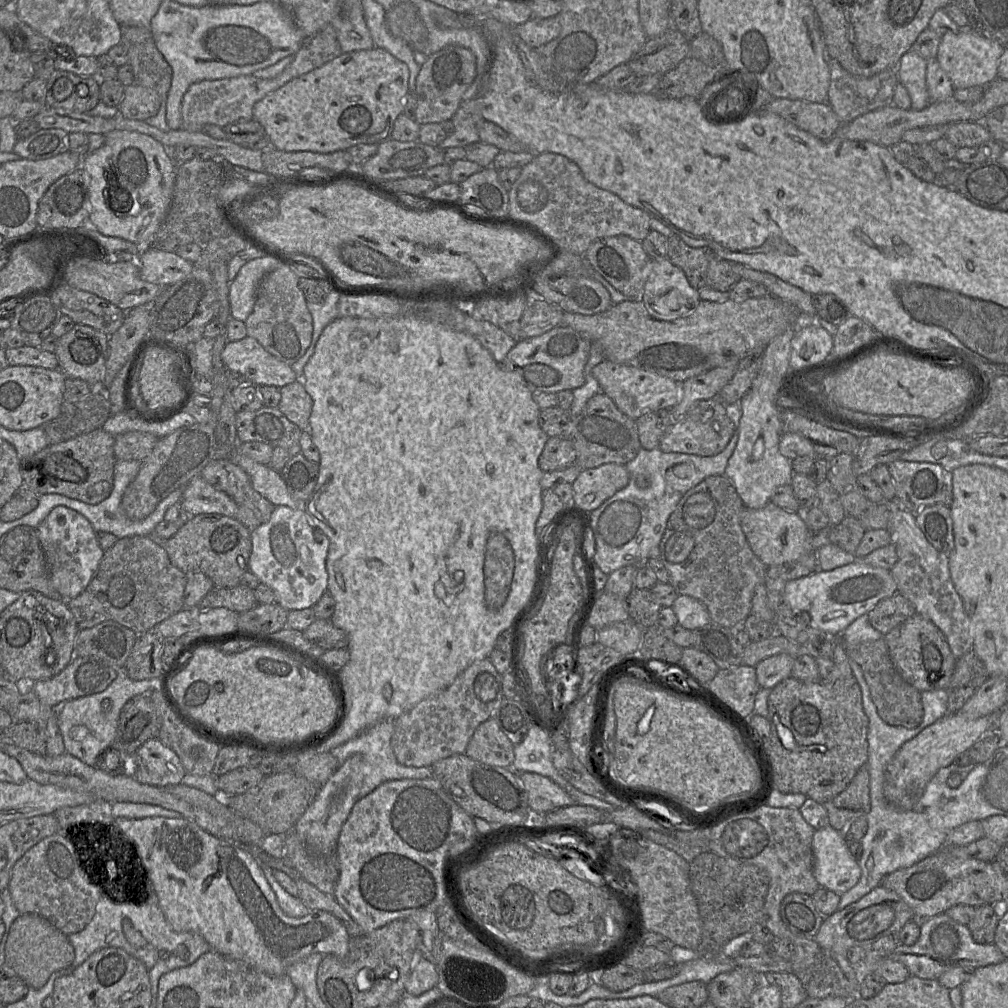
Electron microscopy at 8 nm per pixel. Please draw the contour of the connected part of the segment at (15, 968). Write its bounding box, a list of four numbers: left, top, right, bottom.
[5,914,75,989]

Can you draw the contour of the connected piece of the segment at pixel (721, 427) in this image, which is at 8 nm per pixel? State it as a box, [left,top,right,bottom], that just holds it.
[658,397,735,456]

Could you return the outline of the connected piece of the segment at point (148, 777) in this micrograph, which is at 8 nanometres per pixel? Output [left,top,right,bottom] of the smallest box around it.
[131,739,186,787]

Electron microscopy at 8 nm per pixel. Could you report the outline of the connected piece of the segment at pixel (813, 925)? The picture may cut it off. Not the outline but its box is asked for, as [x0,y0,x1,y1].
[780,893,825,938]

